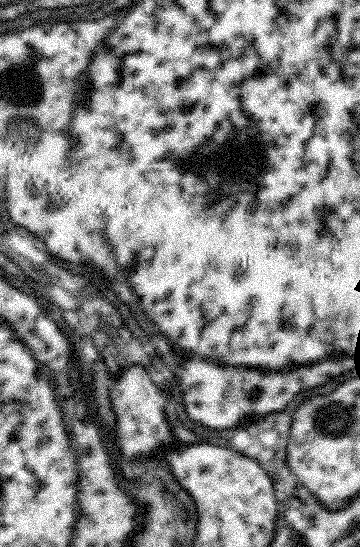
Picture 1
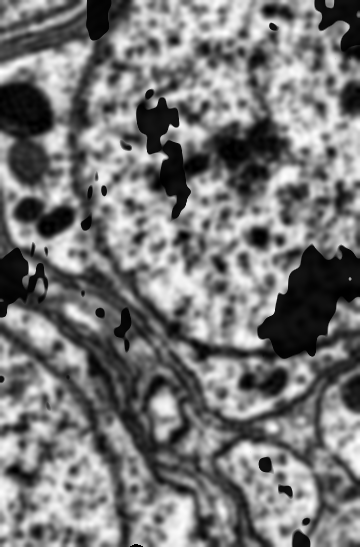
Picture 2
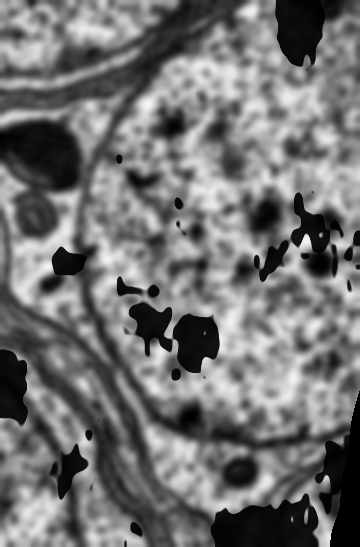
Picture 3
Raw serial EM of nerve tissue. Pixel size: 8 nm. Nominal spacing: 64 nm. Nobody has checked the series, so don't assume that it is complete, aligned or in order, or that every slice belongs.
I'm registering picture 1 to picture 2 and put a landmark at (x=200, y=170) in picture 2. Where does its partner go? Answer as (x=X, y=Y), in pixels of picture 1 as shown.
(x=190, y=171)

